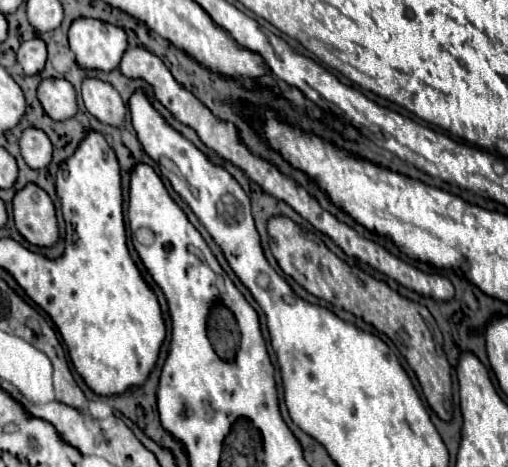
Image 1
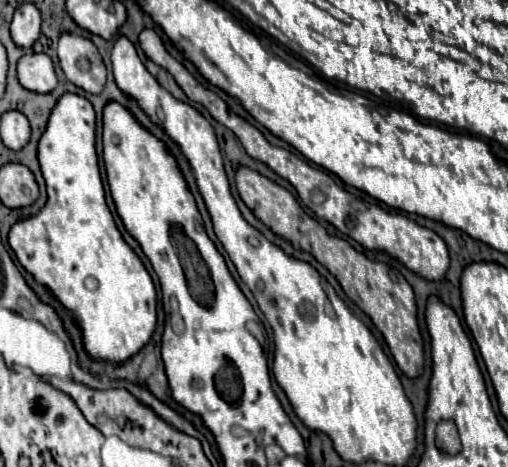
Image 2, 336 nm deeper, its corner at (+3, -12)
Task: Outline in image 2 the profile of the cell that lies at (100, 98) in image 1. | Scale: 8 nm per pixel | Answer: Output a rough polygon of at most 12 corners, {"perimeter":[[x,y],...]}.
{"perimeter":[[62,34],[58,60],[66,78],[100,94],[106,66],[96,46]]}

